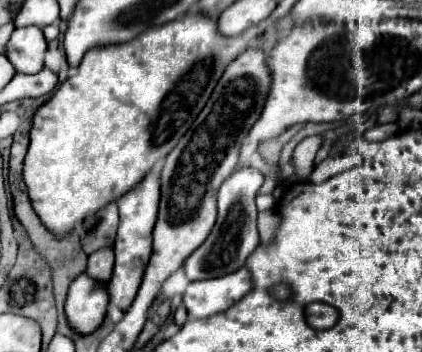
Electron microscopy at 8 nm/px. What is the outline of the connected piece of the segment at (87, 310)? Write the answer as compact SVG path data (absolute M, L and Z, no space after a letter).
M81 273L69 287L67 303L65 303L65 313L69 319L69 325L79 331L79 333L91 333L95 331L109 305L109 291L107 287L93 287L91 277L87 273Z

